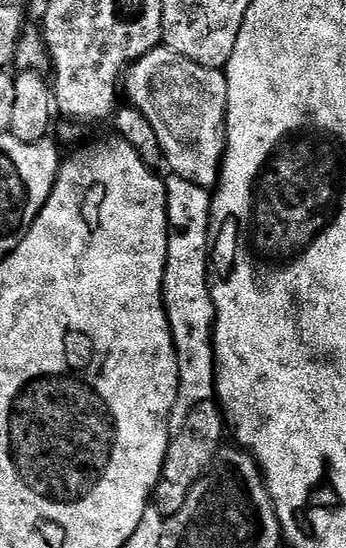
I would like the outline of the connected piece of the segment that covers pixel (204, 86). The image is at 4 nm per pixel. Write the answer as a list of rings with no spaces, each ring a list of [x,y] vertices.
[[[167,44],[155,46],[150,52],[143,54],[133,62],[126,72],[126,86],[132,98],[148,98],[152,105],[151,113],[164,125],[163,133],[172,137],[176,145],[175,173],[188,178],[199,186],[215,187],[220,181],[220,171],[226,149],[226,127],[228,125],[228,79],[225,71],[220,68],[204,66],[201,62],[190,60],[182,52]]]

